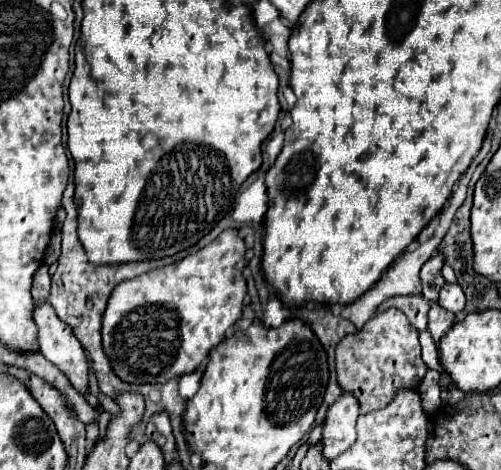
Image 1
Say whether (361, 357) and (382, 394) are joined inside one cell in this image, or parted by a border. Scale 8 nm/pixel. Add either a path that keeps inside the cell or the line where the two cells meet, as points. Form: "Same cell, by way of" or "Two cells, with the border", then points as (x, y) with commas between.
Same cell, by way of (374, 367)

